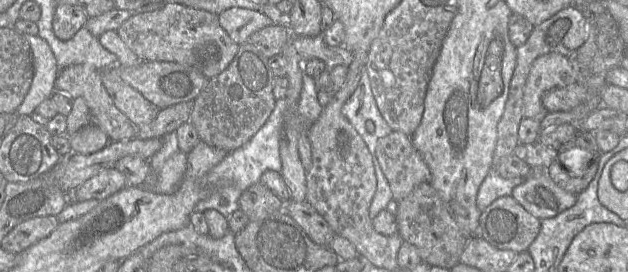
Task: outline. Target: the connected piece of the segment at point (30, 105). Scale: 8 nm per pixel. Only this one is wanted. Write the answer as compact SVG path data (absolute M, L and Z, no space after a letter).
M24 35L32 52L34 75L31 86L16 114L29 116L45 99L55 92L55 81L60 72L49 44L38 35Z

